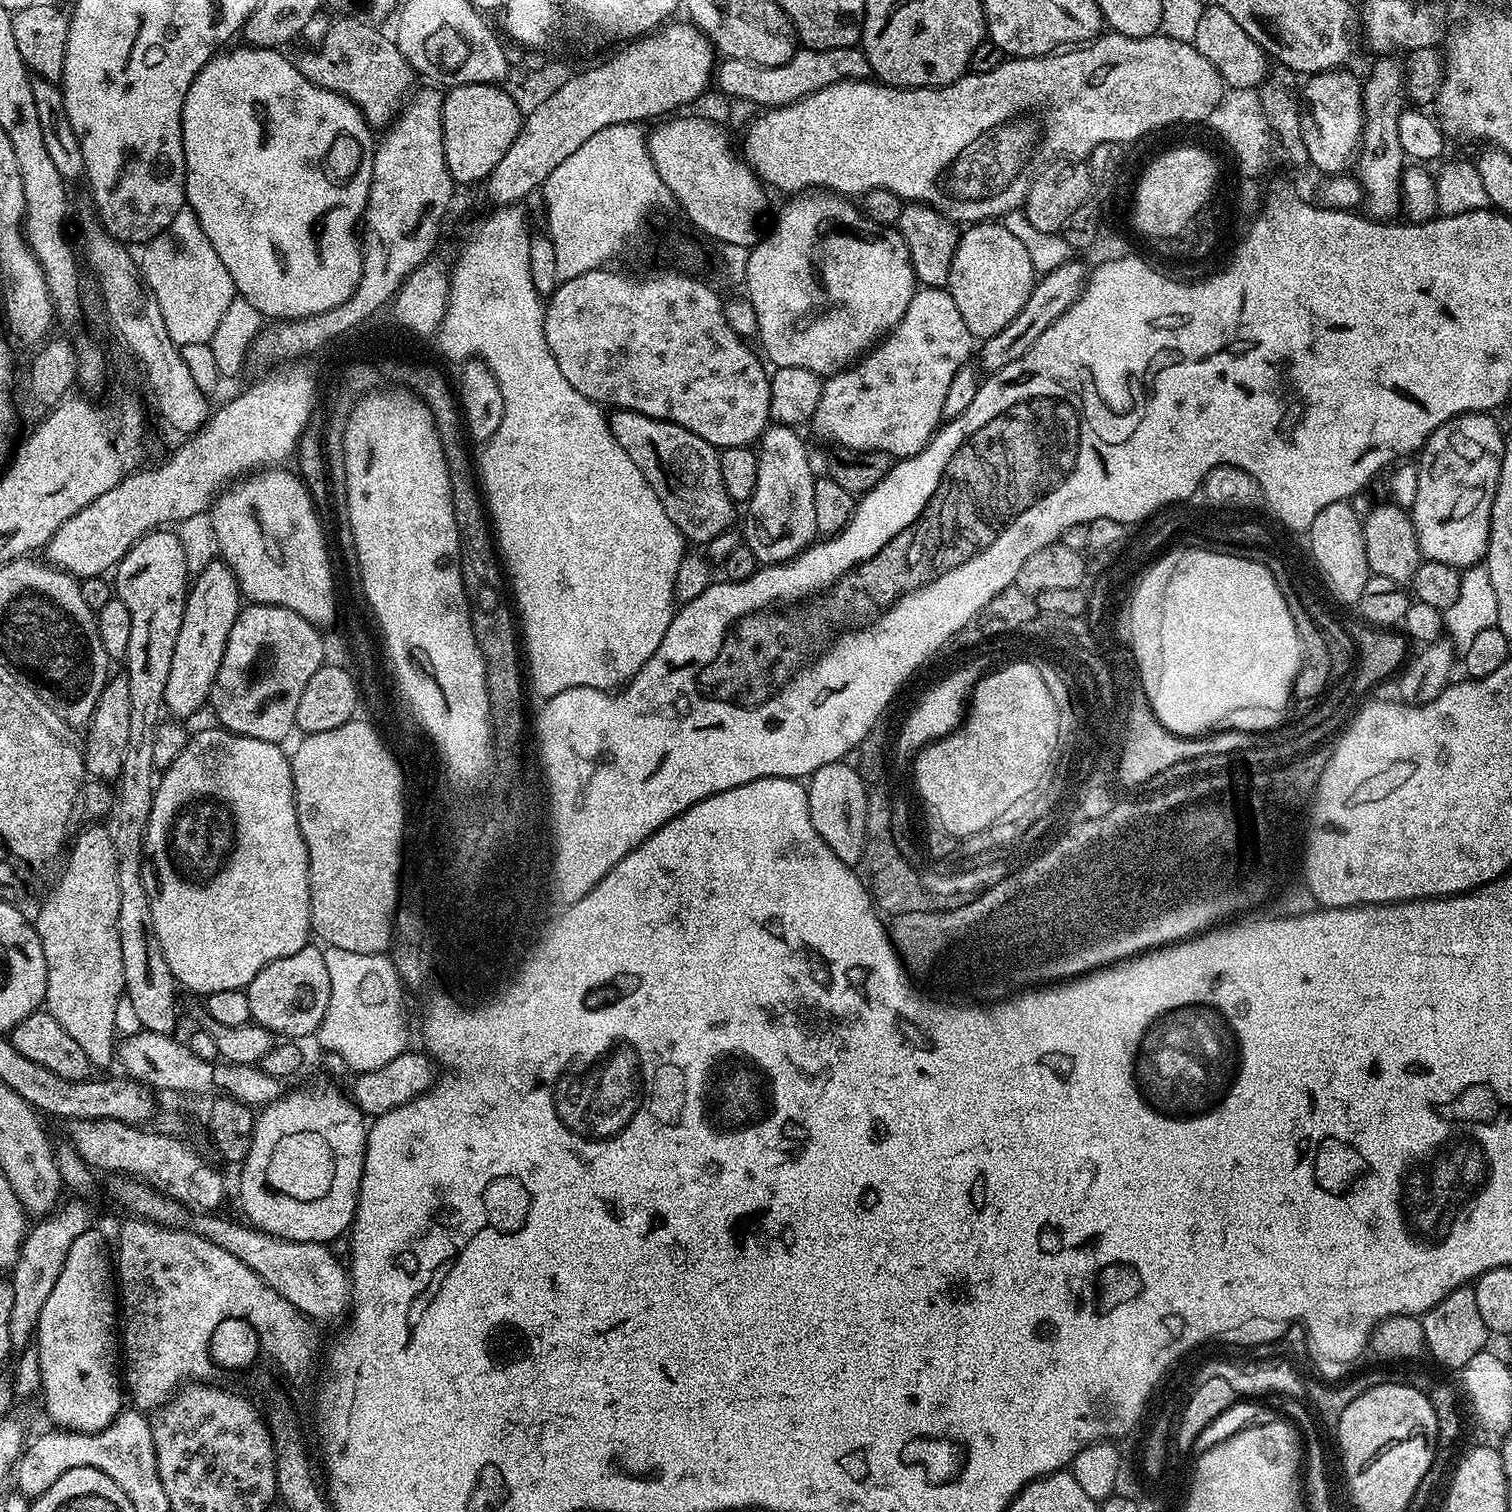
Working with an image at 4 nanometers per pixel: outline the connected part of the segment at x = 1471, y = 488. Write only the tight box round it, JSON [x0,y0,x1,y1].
[1410,412,1506,570]

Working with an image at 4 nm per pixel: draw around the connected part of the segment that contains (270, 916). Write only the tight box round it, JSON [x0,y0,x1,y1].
[144,726,312,998]

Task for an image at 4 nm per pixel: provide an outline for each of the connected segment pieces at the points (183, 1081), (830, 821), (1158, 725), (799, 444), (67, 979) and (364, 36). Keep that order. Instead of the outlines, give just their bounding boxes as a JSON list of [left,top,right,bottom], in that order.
[[118,1030,217,1096],[806,762,870,864],[1120,694,1256,784],[742,423,818,565],[34,822,125,1068],[298,20,414,130]]

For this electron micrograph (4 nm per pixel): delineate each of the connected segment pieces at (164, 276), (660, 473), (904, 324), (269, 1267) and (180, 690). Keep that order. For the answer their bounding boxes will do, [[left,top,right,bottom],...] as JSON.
[[138,206,238,346],[608,410,734,545],[810,287,974,458],[190,1214,352,1322],[164,558,242,717]]

